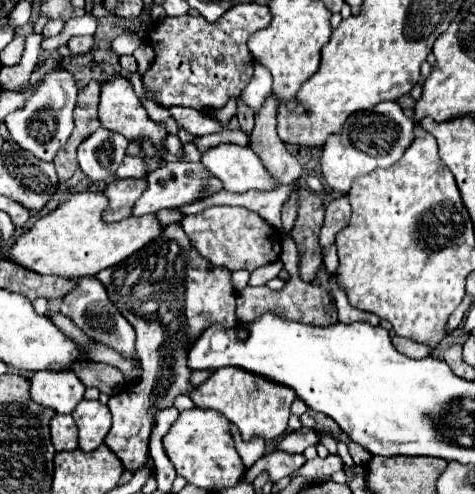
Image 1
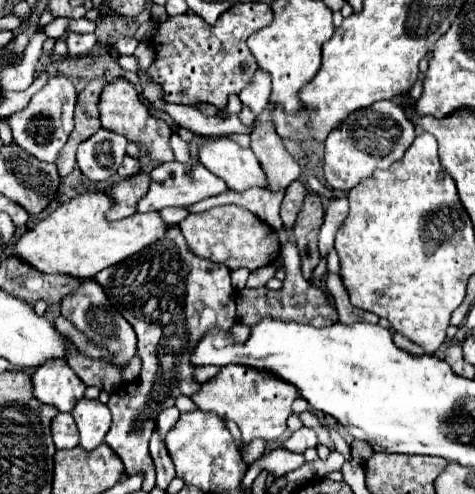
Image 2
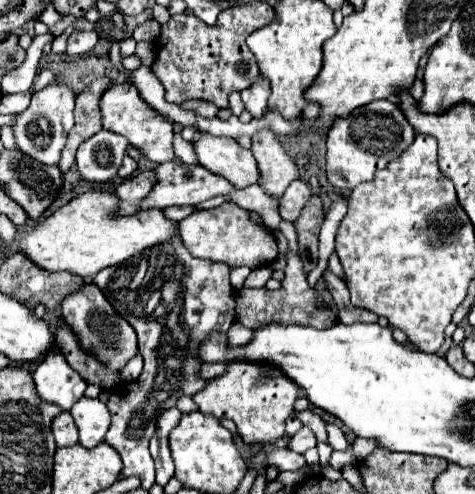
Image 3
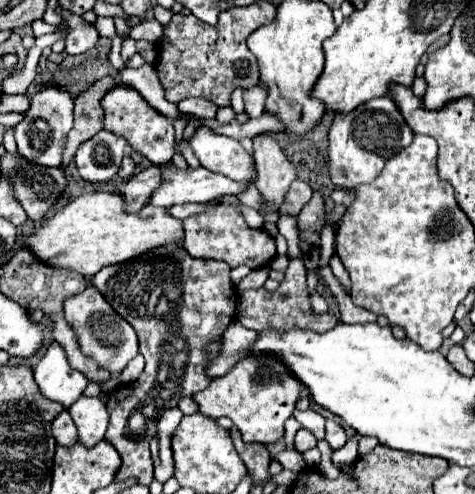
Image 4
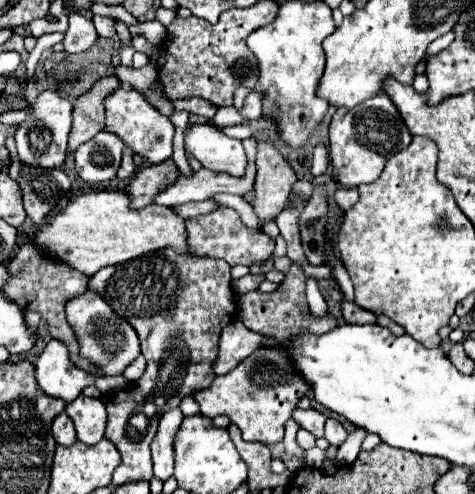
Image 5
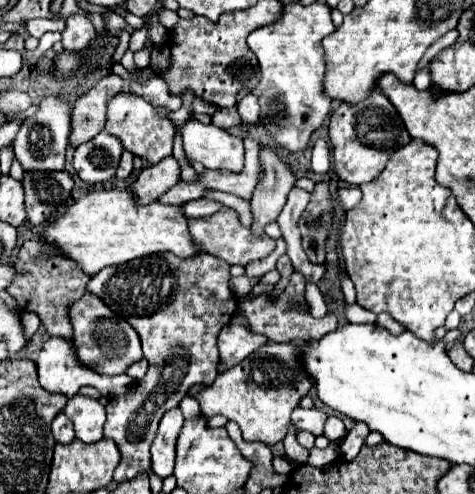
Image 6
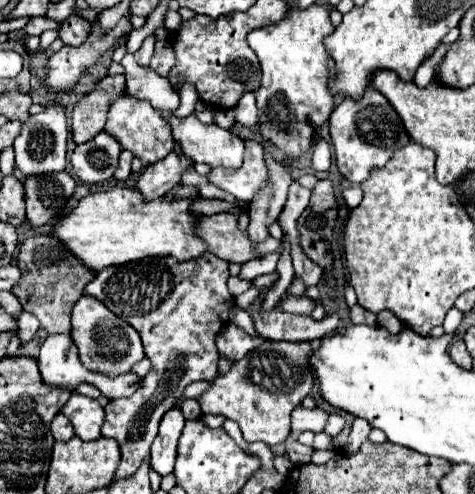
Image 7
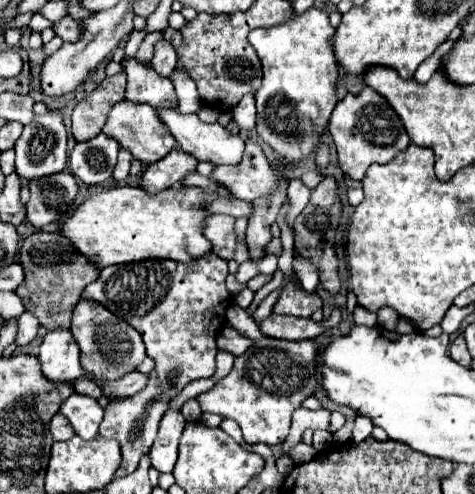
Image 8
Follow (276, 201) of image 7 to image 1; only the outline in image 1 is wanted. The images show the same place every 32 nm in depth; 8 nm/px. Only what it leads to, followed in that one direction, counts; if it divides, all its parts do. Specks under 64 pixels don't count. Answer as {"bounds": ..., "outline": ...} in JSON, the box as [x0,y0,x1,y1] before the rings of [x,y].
{"bounds":[250,94,302,186],"outline":[[[270,94],[262,110],[256,114],[256,126],[250,136],[250,148],[262,160],[272,180],[276,180],[276,186],[286,186],[300,178],[302,166],[286,150],[284,142],[276,134],[276,108],[278,100]]]}

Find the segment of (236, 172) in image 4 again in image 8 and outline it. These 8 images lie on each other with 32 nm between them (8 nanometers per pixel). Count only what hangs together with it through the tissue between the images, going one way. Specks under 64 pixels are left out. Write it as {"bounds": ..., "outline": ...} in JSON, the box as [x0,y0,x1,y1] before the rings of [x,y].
{"bounds":[158,106,244,164],"outline":[[[178,106],[174,108],[158,108],[158,114],[160,114],[160,120],[162,124],[170,130],[170,134],[176,138],[178,146],[196,156],[198,160],[208,160],[212,164],[238,164],[240,158],[242,158],[242,152],[244,152],[244,140],[238,136],[238,134],[232,134],[228,132],[224,126],[220,124],[204,124],[198,120],[196,114],[182,114],[178,110]]]}

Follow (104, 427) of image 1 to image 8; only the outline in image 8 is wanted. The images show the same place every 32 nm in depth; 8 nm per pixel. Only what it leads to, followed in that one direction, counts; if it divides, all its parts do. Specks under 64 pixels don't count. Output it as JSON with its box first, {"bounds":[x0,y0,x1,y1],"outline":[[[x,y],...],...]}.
{"bounds":[60,392,104,440],"outline":[[[74,392],[68,400],[64,400],[60,412],[70,420],[74,432],[82,440],[92,440],[98,436],[98,426],[102,422],[104,410],[94,398]]]}

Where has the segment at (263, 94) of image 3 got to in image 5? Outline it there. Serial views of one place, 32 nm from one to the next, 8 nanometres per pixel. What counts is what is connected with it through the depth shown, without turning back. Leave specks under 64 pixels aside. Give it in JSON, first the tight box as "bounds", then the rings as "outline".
{"bounds":[240,92,262,120],"outline":[[[250,92],[244,98],[244,106],[240,108],[240,114],[244,120],[258,120],[262,116],[262,96],[256,92]]]}

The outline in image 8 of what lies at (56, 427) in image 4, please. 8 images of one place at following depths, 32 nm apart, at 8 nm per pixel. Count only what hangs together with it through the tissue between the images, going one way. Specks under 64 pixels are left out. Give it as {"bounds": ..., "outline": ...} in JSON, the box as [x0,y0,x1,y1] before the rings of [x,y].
{"bounds":[50,414,74,440],"outline":[[[56,414],[52,418],[50,432],[52,432],[52,438],[54,440],[70,440],[74,436],[74,428],[70,426],[70,422],[62,414]]]}

